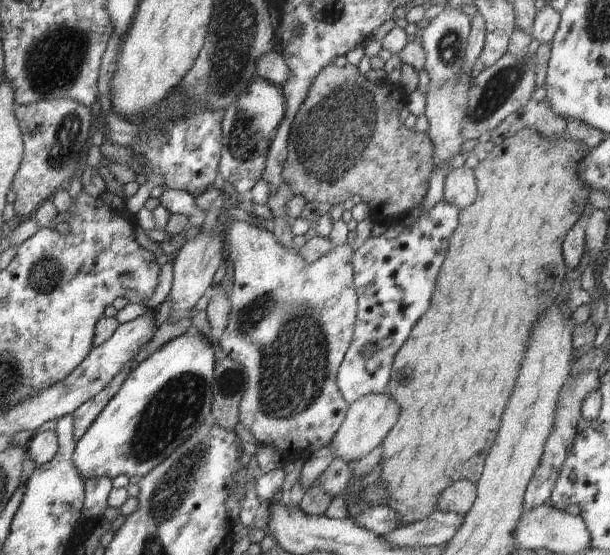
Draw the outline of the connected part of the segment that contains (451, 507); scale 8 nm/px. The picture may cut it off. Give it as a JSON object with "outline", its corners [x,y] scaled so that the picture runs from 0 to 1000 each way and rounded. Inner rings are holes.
{"outline":[[[749,867],[726,883],[720,894],[716,921],[746,923],[752,930],[766,928],[780,901],[780,872],[772,867]]]}

